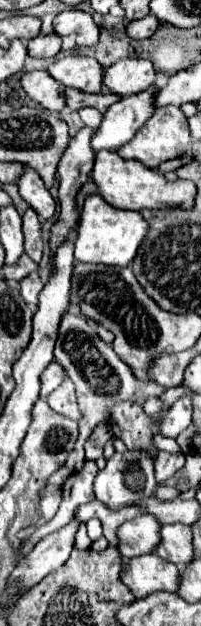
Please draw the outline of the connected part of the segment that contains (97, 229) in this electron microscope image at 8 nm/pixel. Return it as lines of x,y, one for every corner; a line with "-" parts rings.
94,193
86,197
84,211
78,223
78,239
76,239
76,251
74,257
82,263
102,263
112,267
128,267
134,261
134,255
138,247
142,245
142,239
146,239
148,223
138,211
124,211
110,207
102,195

